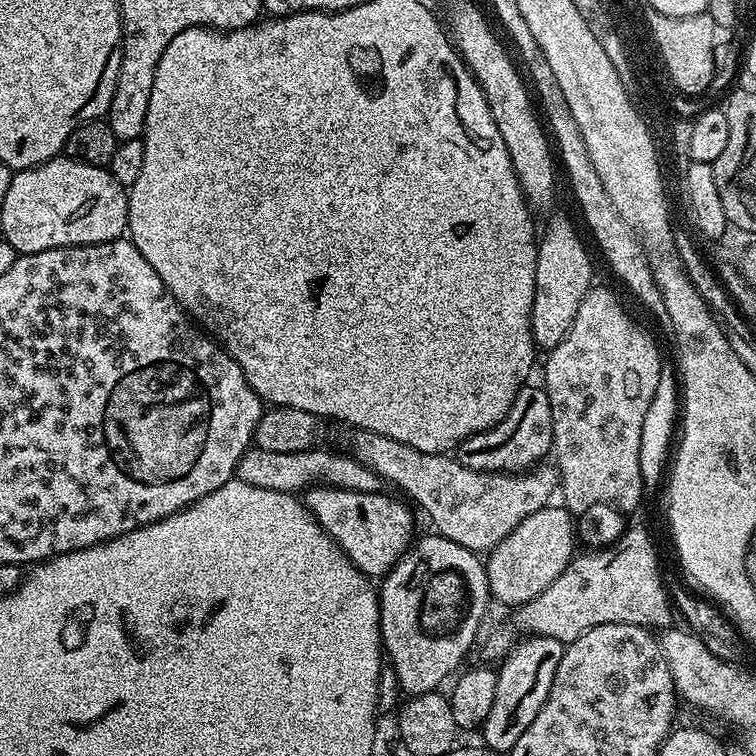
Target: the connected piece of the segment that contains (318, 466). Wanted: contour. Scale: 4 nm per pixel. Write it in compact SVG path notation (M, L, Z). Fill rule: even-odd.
M250 446L238 462L235 479L246 482L248 486L254 485L264 490L278 490L293 494L301 493L313 486L353 489L358 493L385 491L386 482L381 476L374 474L365 464L359 463L354 456L320 449L270 452L270 450Z

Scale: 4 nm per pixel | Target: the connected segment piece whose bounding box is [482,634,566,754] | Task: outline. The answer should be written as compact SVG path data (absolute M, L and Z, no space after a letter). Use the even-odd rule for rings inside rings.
M535 634L524 639L528 640L522 641L521 644L519 641L499 665L494 702L491 703L490 714L482 725L483 747L492 749L496 754L511 753L518 738L526 734L526 726L530 726L530 722L538 718L538 710L542 710L550 694L550 686L554 682L558 662L562 662L562 654L566 647L565 641Z

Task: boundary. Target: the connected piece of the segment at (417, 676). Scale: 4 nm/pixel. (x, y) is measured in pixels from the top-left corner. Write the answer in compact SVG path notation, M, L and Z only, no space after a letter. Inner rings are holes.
M439 534L424 536L408 545L396 565L385 572L378 584L380 598L380 643L386 660L396 671L400 688L409 697L435 692L440 683L463 662L472 643L481 635L480 623L488 612L488 570L485 561L477 553L450 542Z

